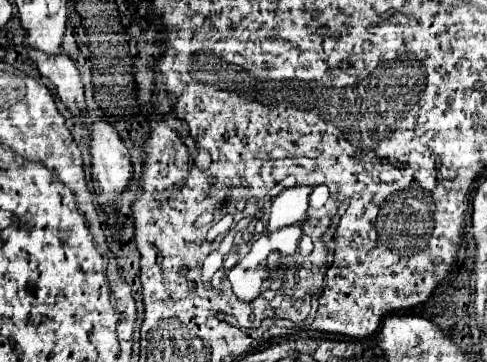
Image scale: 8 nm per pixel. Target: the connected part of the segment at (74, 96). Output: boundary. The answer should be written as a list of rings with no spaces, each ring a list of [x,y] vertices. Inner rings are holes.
[[[24,44],[24,48],[28,56],[36,62],[40,74],[46,76],[54,84],[56,94],[68,106],[68,110],[72,114],[80,114],[86,102],[84,102],[84,86],[82,86],[74,60],[64,52],[44,54],[40,50],[32,50],[28,44]]]

